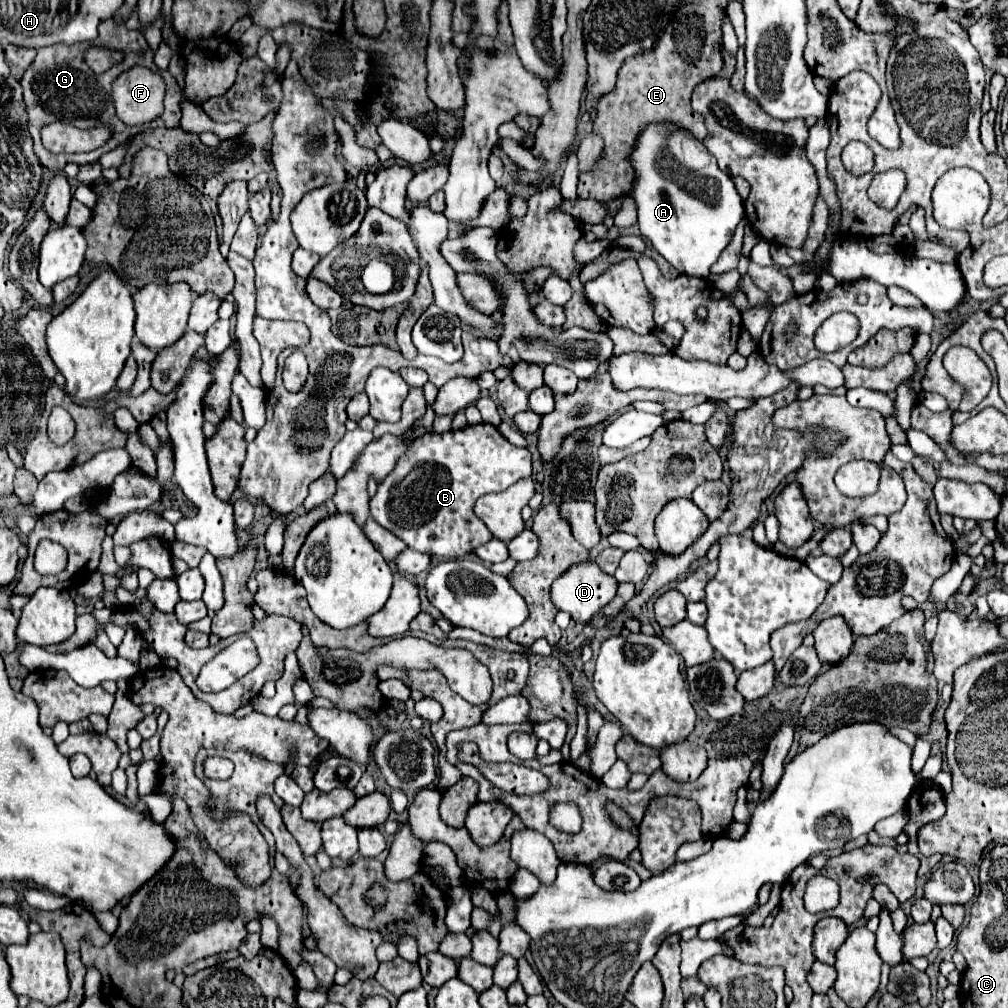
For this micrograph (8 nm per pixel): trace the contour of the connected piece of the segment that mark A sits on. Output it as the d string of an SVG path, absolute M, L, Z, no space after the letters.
M662 121L648 123L638 133L628 161L634 169L628 197L636 203L642 237L680 273L706 279L718 253L730 243L738 221L744 217L744 201L730 175L718 169L700 139L674 123Z

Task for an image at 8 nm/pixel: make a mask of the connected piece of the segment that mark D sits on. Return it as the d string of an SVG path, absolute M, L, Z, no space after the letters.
M580 561L570 565L552 585L552 601L560 611L566 611L572 615L572 621L576 623L588 623L592 615L604 607L614 595L616 595L618 583L614 581L612 575L606 575L598 569L596 563L592 561Z

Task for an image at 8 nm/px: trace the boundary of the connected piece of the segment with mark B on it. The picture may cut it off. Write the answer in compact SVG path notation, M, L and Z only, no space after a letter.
M488 423L468 425L460 431L452 429L446 433L426 433L410 443L406 453L398 459L396 469L378 485L378 491L370 501L370 513L384 529L400 537L410 549L446 559L464 557L466 553L472 553L478 545L486 543L492 537L488 527L472 511L476 499L486 493L506 491L518 479L530 477L530 459L532 455L526 447L514 447L508 439L500 435L494 425Z

